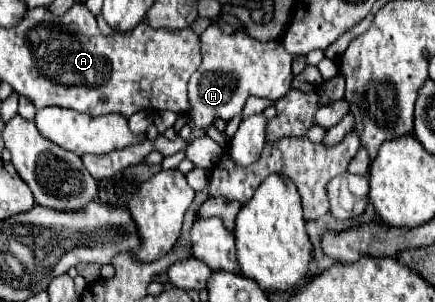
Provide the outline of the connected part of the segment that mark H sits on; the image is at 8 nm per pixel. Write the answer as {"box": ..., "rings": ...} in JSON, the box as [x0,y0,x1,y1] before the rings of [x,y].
{"box":[189,25,293,127],"rings":[[[209,25],[201,33],[201,53],[203,53],[203,63],[199,69],[191,75],[189,79],[189,101],[191,101],[191,121],[197,123],[199,127],[209,127],[215,119],[233,119],[235,115],[241,115],[245,101],[255,95],[255,97],[267,97],[267,99],[281,99],[289,89],[293,81],[293,71],[291,71],[291,61],[293,55],[285,51],[281,41],[257,41],[251,39],[247,33],[237,31],[233,35],[223,33],[217,25]]]}

